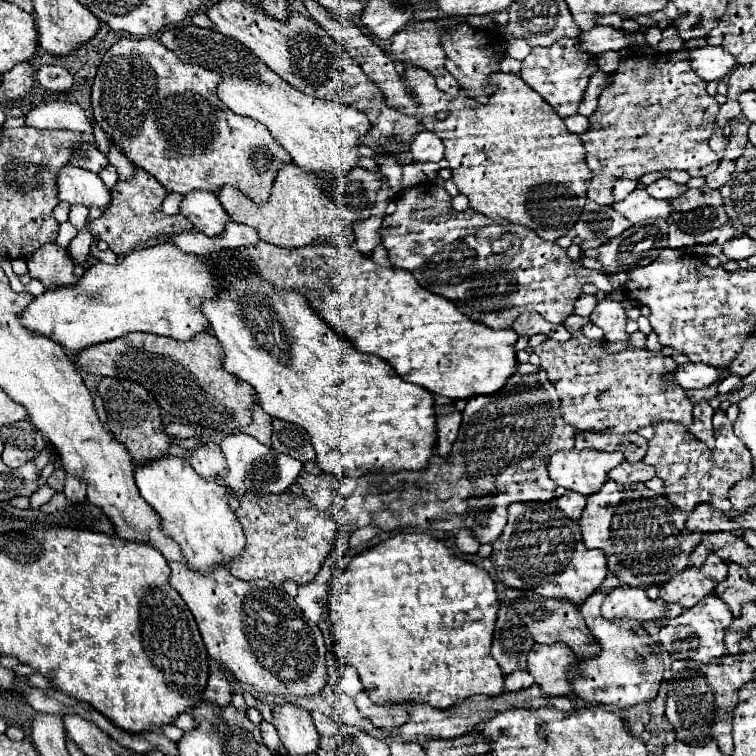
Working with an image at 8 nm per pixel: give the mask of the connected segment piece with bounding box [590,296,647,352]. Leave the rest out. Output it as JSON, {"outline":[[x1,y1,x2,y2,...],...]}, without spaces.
{"outline":[[604,296,594,312,590,314,590,322,604,330,604,340,610,344,610,352,620,352,626,346,645,348,647,336,640,331,626,334,626,314,620,302]]}

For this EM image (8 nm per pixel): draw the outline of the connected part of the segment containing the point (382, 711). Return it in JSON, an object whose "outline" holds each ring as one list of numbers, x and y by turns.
{"outline":[[360,692,356,696,356,708,368,716,368,720,378,728,394,730,396,726,408,722,408,712,402,706,376,706,370,702,368,694]]}

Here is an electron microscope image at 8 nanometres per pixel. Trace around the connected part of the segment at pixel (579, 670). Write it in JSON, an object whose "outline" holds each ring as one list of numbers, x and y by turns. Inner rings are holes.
{"outline":[[594,592,580,604,580,612,586,618,586,626,596,638,600,652,592,658,578,660,568,672,574,692,586,702,616,704,620,708,630,708,640,702,656,698,658,686,664,678,664,660,658,654,658,642,648,634,636,620,606,620,600,614,600,604,604,600,602,592]]}

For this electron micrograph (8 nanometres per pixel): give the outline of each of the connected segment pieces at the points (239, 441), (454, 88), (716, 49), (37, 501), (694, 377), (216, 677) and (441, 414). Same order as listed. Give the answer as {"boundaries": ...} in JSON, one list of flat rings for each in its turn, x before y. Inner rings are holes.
{"boundaries":[[[238,432,222,440,220,444,226,462,228,462,228,472,222,478,222,484,230,486,234,494,246,494,246,492,256,492,256,494,280,494,296,482,298,474,304,470,302,462,296,462,296,458,288,458,288,454,280,454,272,450,272,446,266,446,258,442,254,436]],[[420,20,420,22,408,22,400,32,396,32,392,36,392,52,394,56,404,62,404,64,412,64,412,66,420,66,424,70,428,70,434,78,436,84,442,92,450,94,450,96,458,96,460,94,460,84,458,80,446,70,444,62,446,62,446,54,444,54,444,46,440,46,440,38,448,32,448,28,440,26,434,20]],[[706,44,702,48,686,50,686,54,688,54,688,62,690,62,692,70,704,82,712,82,712,80,724,78,736,66,734,56,728,54,722,46]],[[44,484,44,486,40,486,34,494,32,494,32,504,30,504,30,508,40,508,42,504,46,504,52,496,56,494,56,490,54,488,50,488,48,484]],[[684,364,676,370,676,382,686,390,702,390,720,382,722,372,708,364]],[[216,664,210,666,210,676,208,676,208,684,206,684,206,700,216,702,220,706,230,704,230,700,232,700,232,688]],[[436,396,434,402,436,410,436,434,438,434,438,452,446,456,452,450,452,442,458,436,458,428,462,422,462,412,454,408,454,402,448,398]]]}

